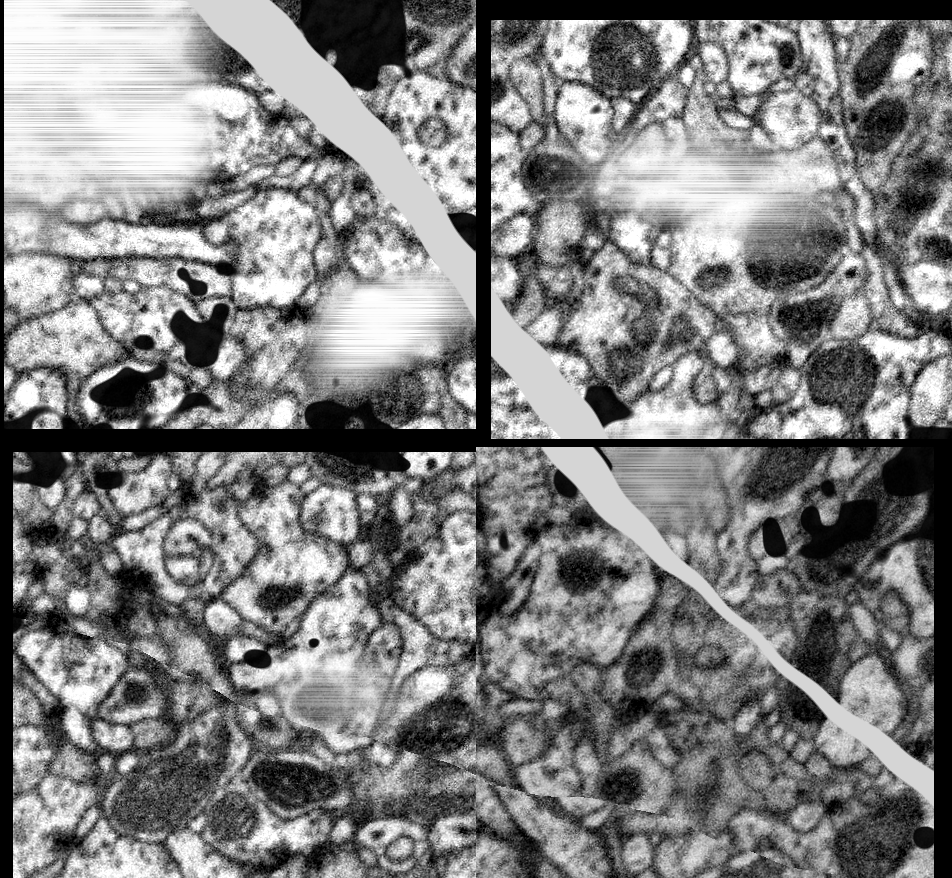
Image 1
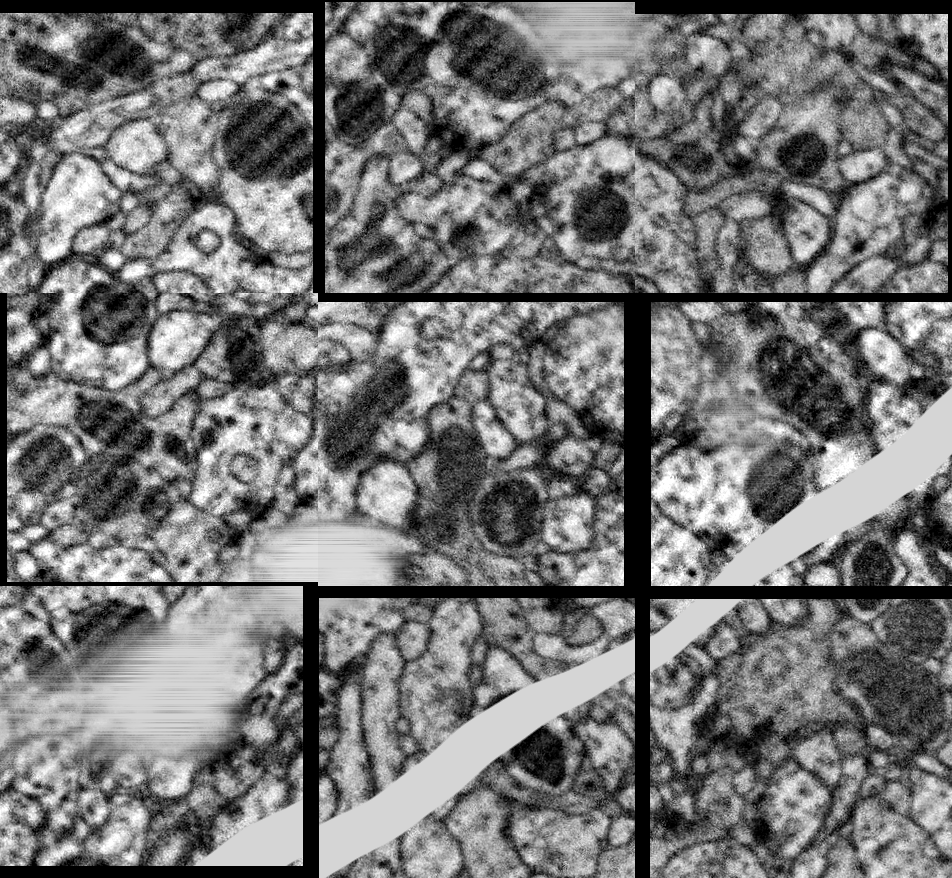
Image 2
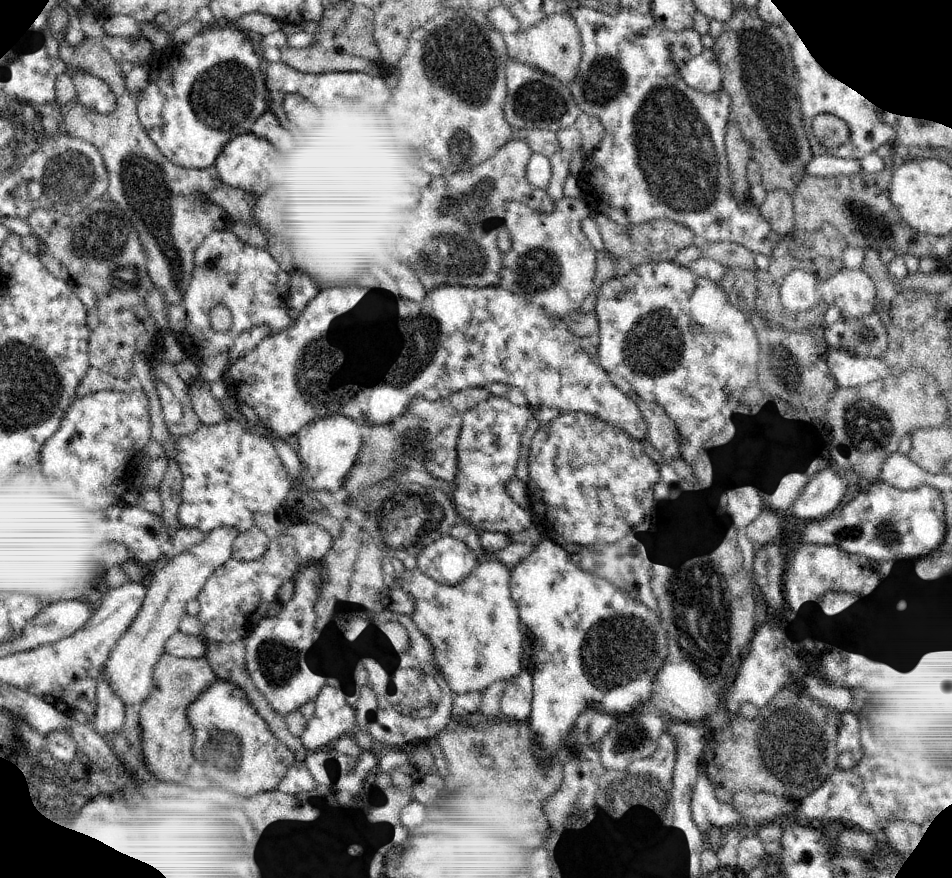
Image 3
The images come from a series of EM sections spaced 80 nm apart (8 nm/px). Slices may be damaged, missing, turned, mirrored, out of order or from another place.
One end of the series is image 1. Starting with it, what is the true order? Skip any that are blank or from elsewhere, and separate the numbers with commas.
1, 2, 3

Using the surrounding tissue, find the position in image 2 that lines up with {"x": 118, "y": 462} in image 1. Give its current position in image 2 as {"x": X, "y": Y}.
{"x": 582, "y": 768}

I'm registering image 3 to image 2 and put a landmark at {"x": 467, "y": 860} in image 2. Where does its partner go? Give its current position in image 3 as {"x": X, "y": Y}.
{"x": 153, "y": 704}

